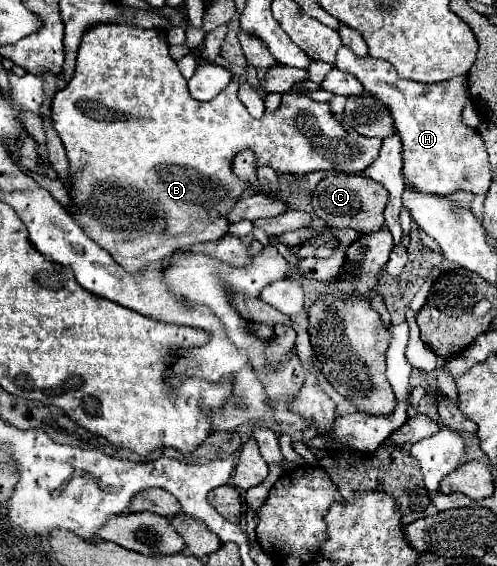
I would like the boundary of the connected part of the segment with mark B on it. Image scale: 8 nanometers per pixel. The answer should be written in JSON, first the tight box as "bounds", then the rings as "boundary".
{"bounds":[52,24,382,272],"boundary":[[[98,24],[92,30],[88,30],[88,34],[84,34],[84,40],[78,50],[76,74],[70,80],[70,84],[66,88],[62,88],[52,100],[52,120],[54,120],[56,132],[60,134],[62,144],[66,148],[66,156],[68,156],[70,188],[74,192],[74,194],[68,194],[70,196],[70,216],[96,244],[100,244],[104,250],[108,250],[112,254],[112,258],[118,264],[122,264],[128,272],[138,272],[142,266],[152,264],[162,258],[168,258],[176,250],[190,248],[192,244],[220,240],[228,232],[230,222],[228,222],[228,218],[224,218],[224,214],[228,214],[228,210],[232,210],[232,206],[236,206],[236,198],[240,198],[240,194],[244,194],[244,190],[250,188],[248,182],[240,182],[232,170],[232,158],[236,158],[236,154],[240,154],[240,150],[252,150],[256,154],[256,164],[258,166],[266,164],[266,166],[274,168],[274,172],[278,176],[280,174],[310,174],[310,172],[318,172],[318,170],[336,170],[336,172],[344,172],[344,174],[358,174],[358,172],[366,170],[378,158],[378,152],[382,146],[380,138],[366,138],[366,136],[356,134],[354,130],[346,132],[344,126],[332,114],[330,102],[314,102],[304,94],[282,96],[282,104],[274,112],[266,110],[262,118],[252,118],[248,114],[248,110],[244,108],[244,104],[238,100],[236,90],[230,90],[230,86],[224,92],[220,92],[214,100],[198,102],[190,96],[190,92],[186,88],[186,78],[180,74],[176,62],[168,54],[166,32],[156,30],[156,28],[150,28],[150,30],[136,28],[130,24]]]}

